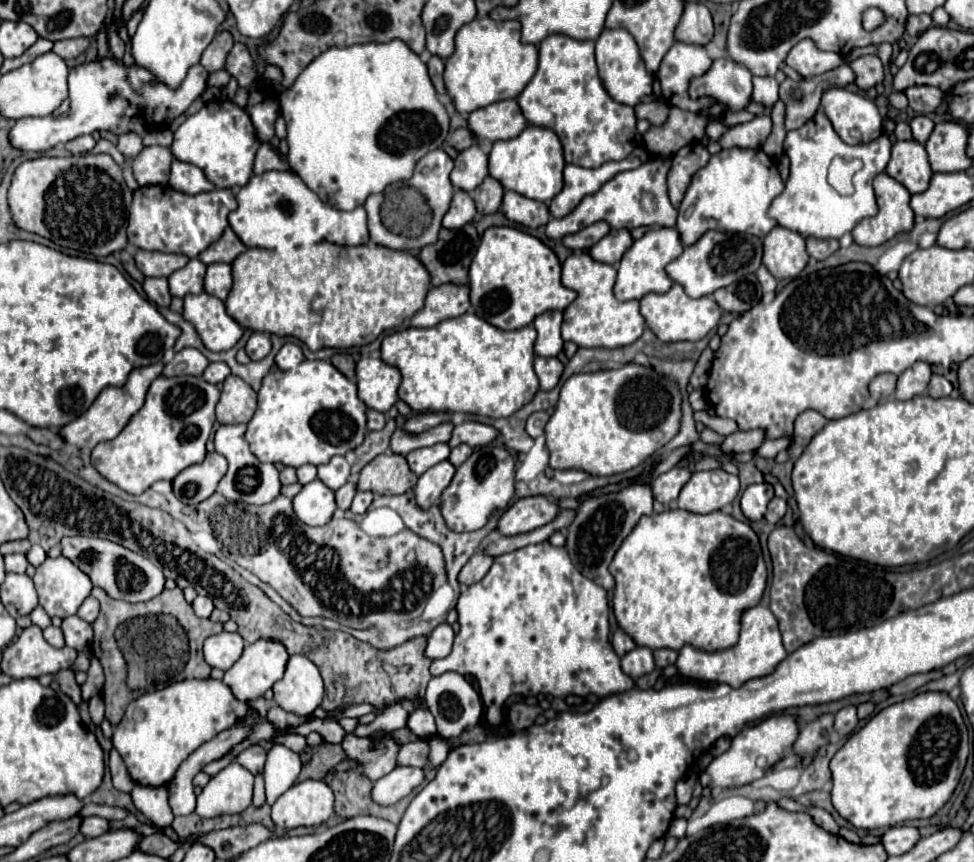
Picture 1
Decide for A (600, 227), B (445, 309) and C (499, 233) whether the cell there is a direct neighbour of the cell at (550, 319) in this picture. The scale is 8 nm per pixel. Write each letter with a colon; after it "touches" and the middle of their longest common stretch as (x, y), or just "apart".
A: apart
B: apart
C: touches (546, 311)

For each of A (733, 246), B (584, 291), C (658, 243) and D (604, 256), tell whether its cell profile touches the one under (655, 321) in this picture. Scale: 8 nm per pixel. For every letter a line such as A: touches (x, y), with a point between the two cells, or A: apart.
A: touches (688, 294)
B: touches (642, 314)
C: touches (658, 292)
D: apart

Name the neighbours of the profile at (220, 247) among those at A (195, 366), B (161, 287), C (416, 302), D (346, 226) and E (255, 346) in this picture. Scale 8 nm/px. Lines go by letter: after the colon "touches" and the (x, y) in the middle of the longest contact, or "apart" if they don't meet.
A: apart
B: apart
C: touches (238, 255)
D: touches (238, 236)
E: apart

